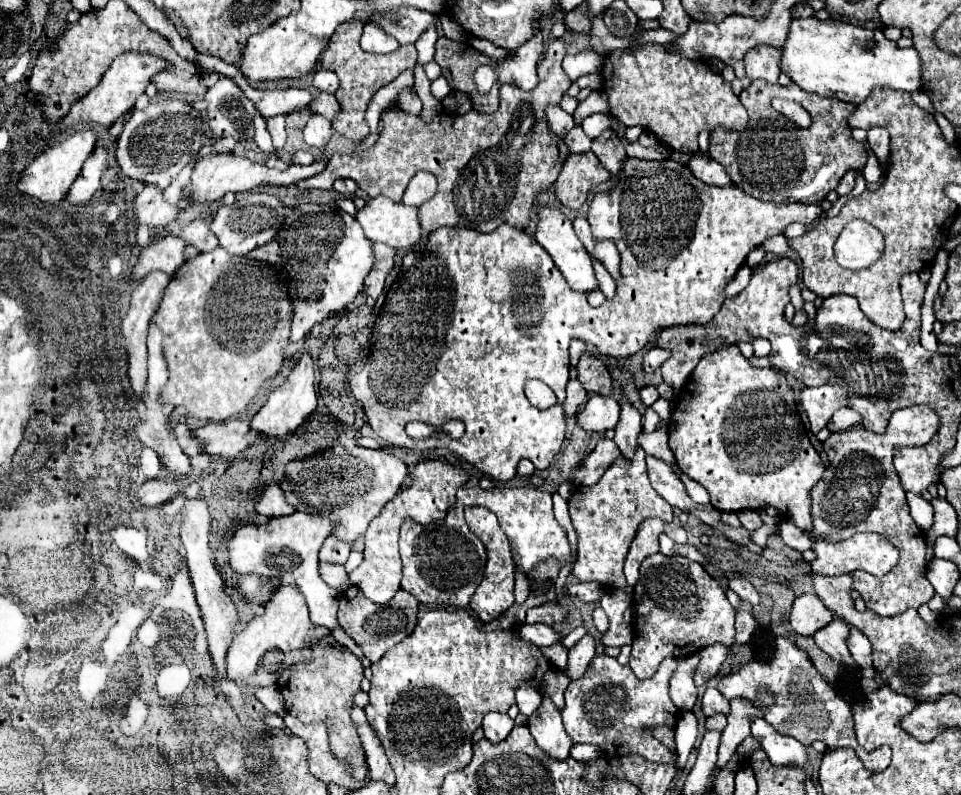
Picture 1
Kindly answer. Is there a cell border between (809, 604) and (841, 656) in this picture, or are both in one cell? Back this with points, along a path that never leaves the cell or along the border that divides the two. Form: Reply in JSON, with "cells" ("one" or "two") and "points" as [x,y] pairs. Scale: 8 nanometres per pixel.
{"cells":"two","points":[[812,637],[815,632],[818,632],[823,626],[827,626],[836,617]]}

